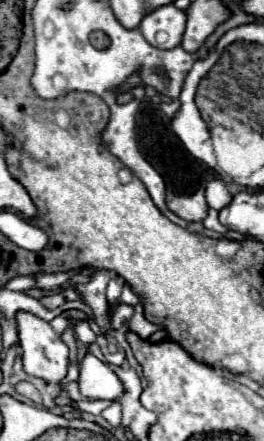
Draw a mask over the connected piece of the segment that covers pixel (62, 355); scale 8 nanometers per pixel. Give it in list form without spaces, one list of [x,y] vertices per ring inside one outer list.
[[[20,312],[16,316],[24,370],[50,384],[60,384],[68,372],[68,346],[42,318]]]

